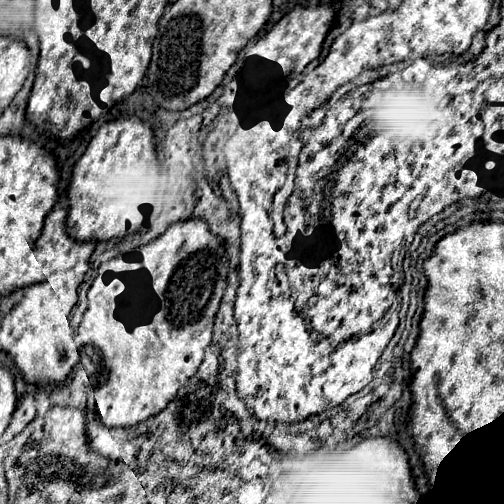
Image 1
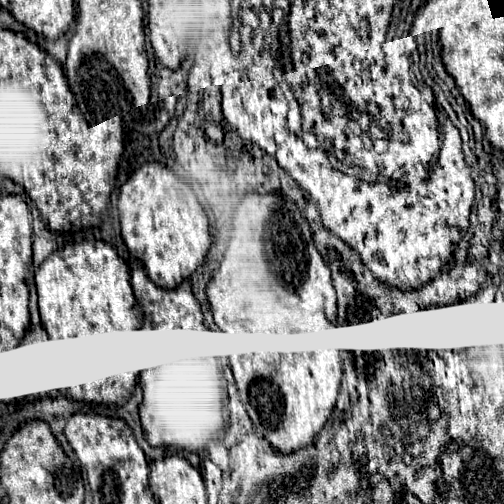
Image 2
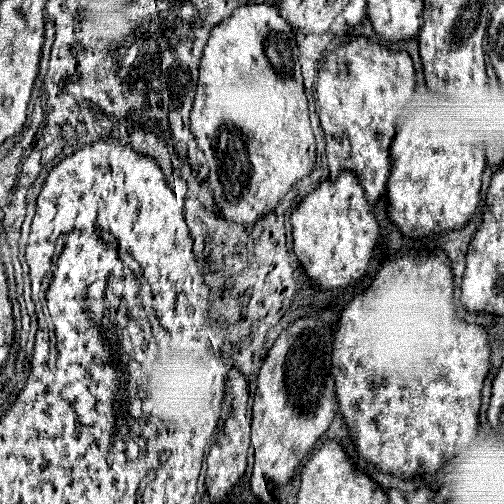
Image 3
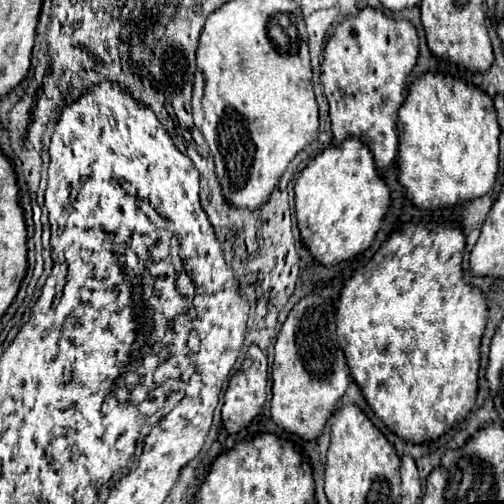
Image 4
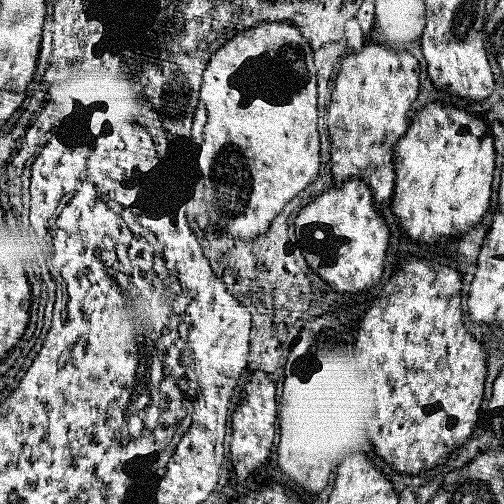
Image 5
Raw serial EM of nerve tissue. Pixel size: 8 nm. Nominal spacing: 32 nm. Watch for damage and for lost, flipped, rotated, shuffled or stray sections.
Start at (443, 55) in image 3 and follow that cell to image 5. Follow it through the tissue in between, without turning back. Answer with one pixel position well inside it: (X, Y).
(453, 41)

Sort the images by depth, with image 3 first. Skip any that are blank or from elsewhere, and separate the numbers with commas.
3, 4, 5, 2, 1

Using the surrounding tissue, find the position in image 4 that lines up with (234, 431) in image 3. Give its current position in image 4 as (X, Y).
(251, 372)

